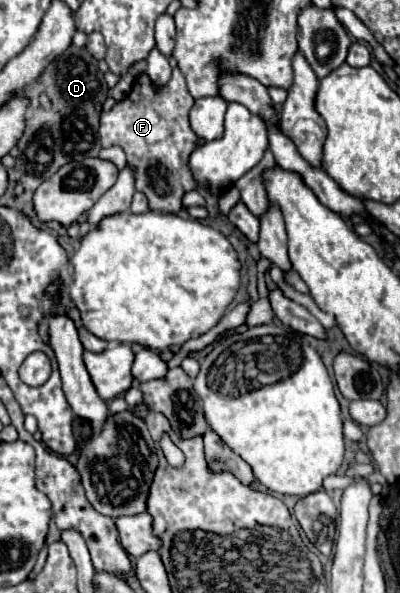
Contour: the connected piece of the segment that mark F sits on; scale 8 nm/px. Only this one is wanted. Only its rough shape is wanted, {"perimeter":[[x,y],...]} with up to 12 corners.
{"perimeter":[[176,67],[160,89],[140,73],[100,117],[136,191],[178,213],[198,187],[188,157],[194,97]]}

